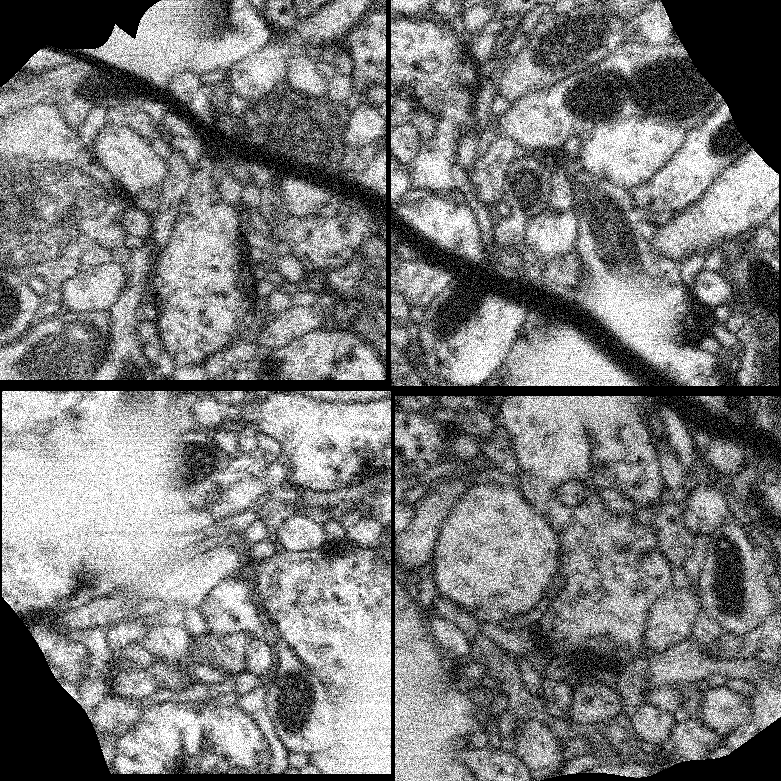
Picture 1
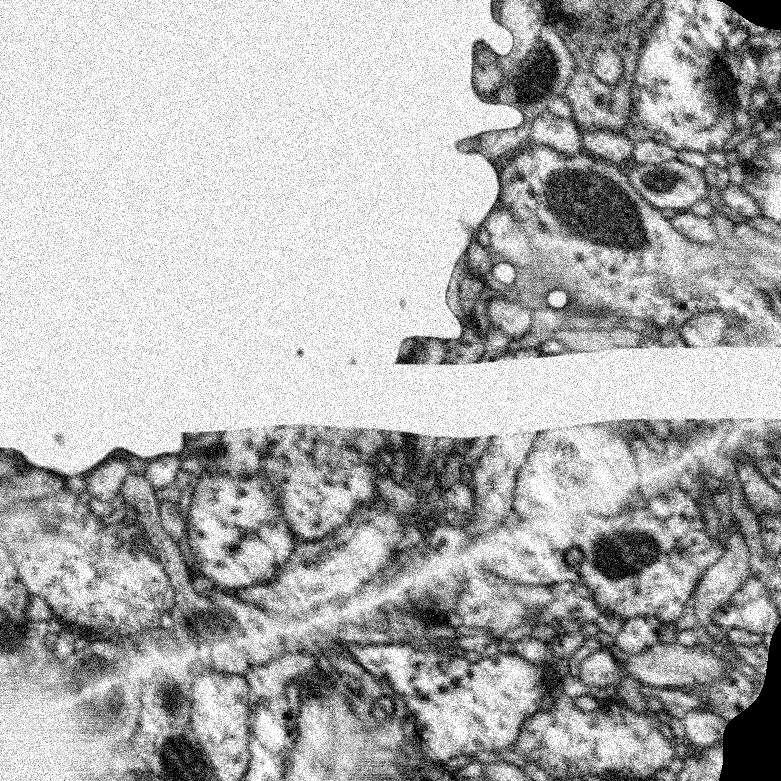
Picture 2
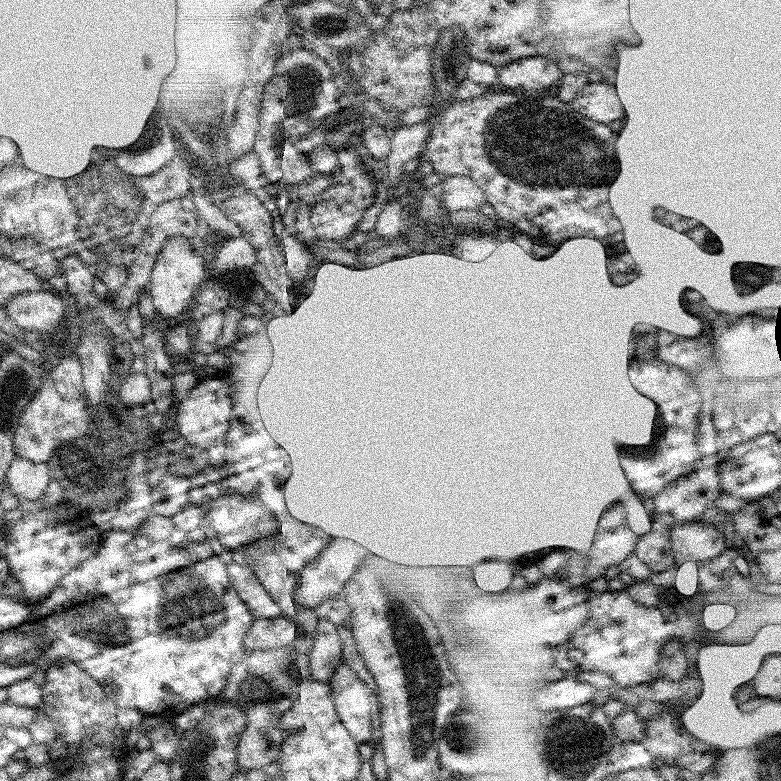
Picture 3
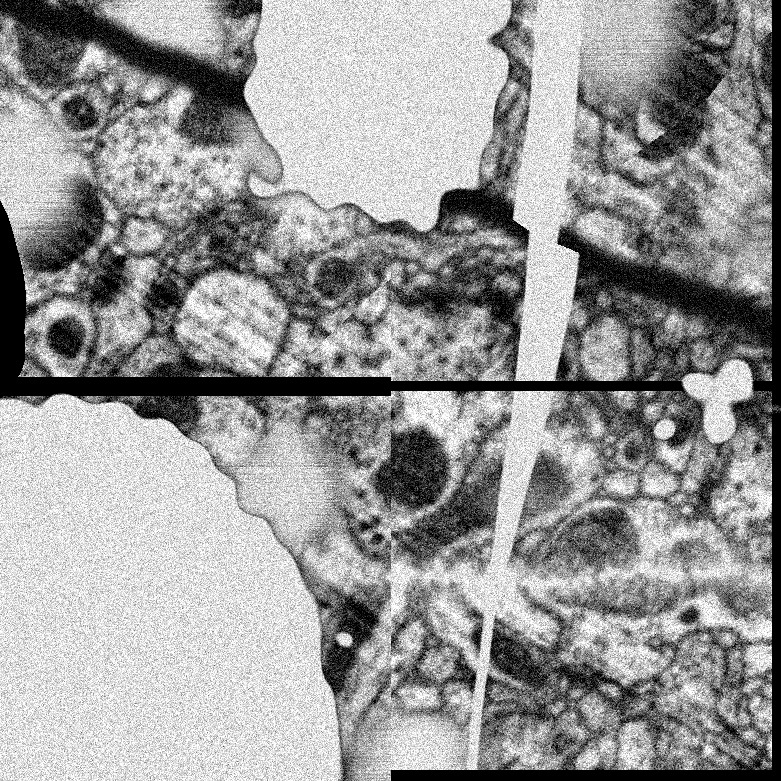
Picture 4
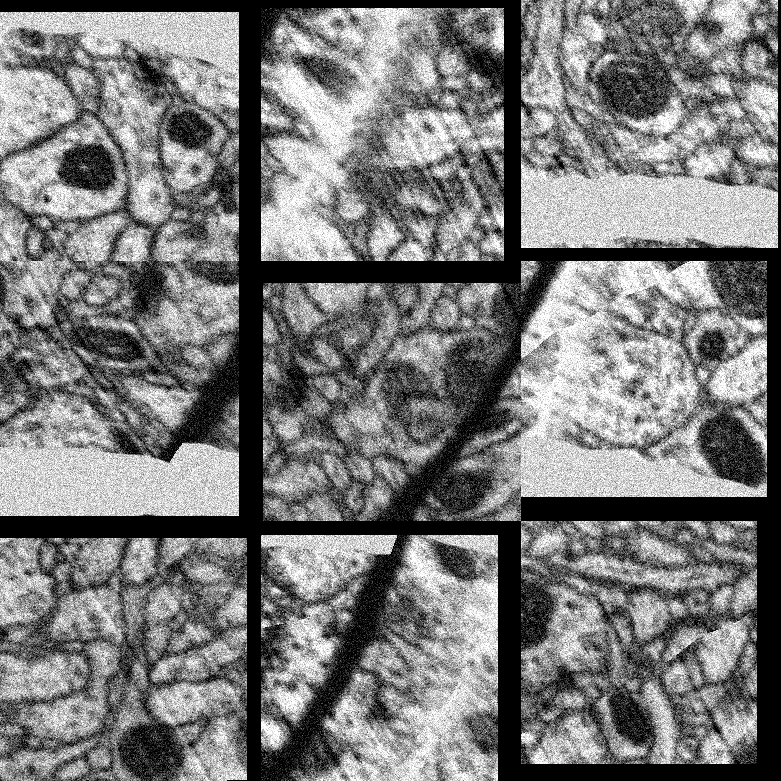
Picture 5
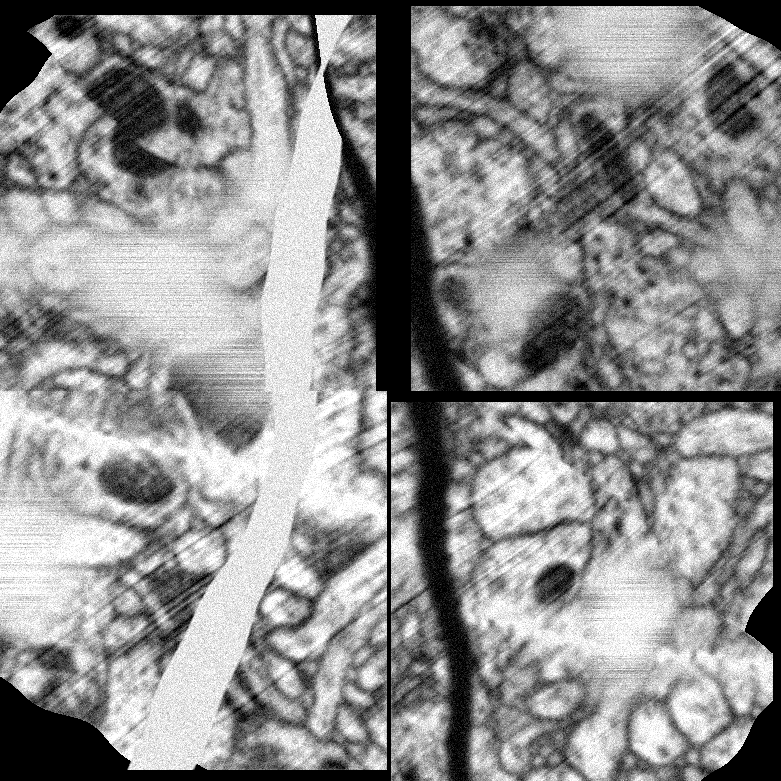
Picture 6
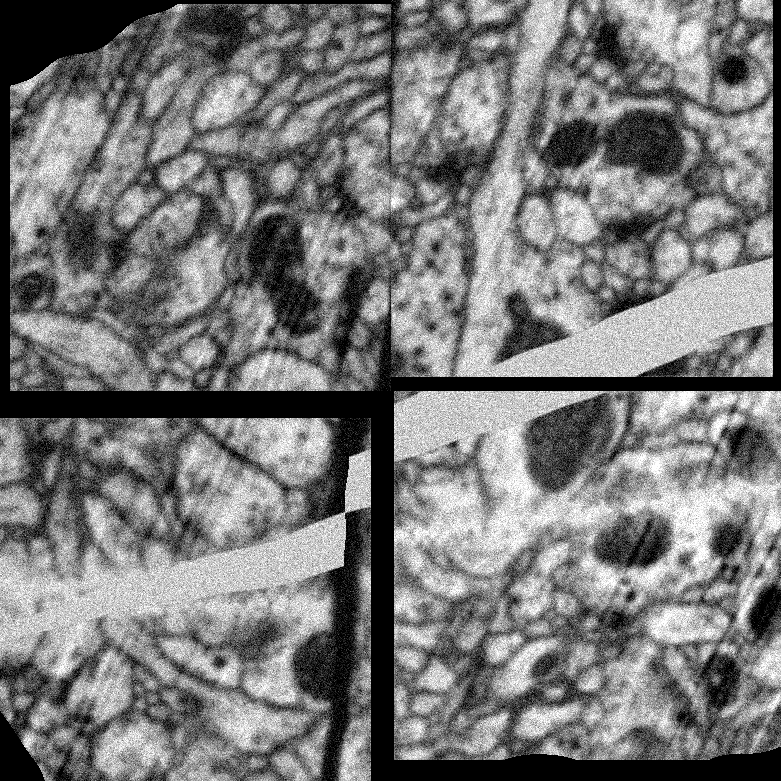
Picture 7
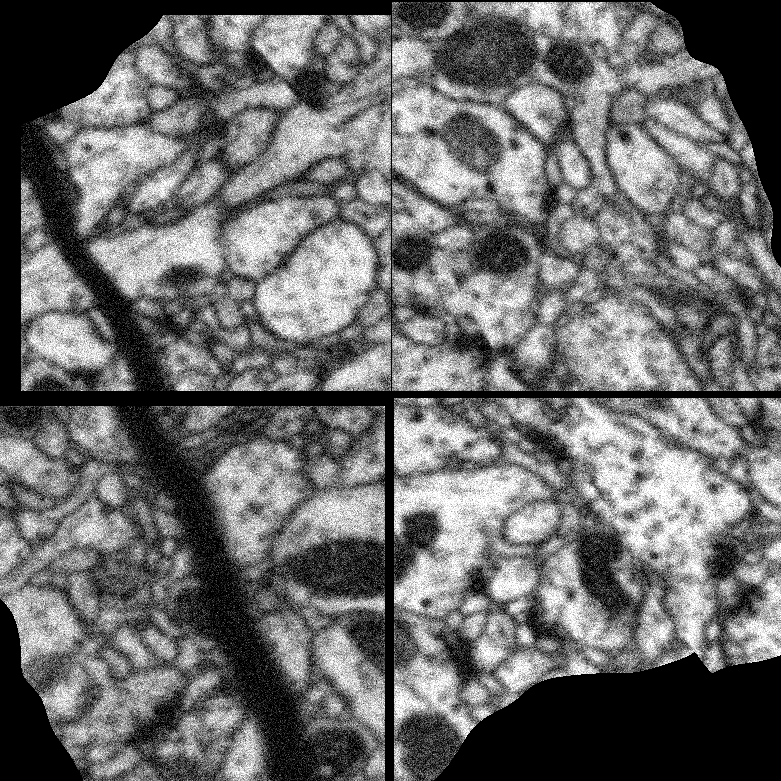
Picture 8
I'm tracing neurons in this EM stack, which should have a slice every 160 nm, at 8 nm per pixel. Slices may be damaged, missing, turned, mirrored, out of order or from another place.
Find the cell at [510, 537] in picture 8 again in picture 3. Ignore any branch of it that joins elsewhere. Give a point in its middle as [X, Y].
[204, 416]

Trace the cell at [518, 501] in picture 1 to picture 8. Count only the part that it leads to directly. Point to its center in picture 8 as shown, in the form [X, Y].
[314, 294]

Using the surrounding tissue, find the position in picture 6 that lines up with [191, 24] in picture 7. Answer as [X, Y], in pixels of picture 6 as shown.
[714, 100]

